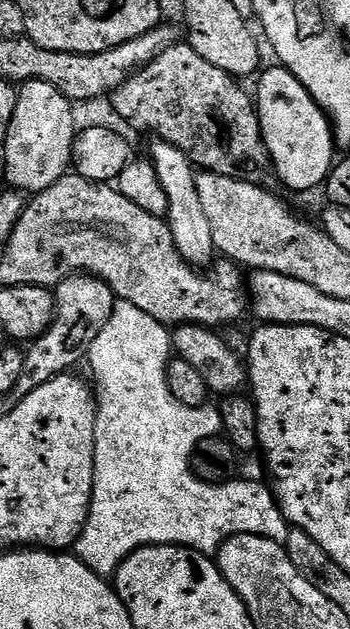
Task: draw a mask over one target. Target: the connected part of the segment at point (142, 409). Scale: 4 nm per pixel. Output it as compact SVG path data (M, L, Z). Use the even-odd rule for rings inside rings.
M118 300L112 310L112 318L104 322L104 330L96 334L96 342L92 342L88 353L88 365L94 371L94 376L98 379L96 387L96 426L94 427L94 489L92 490L92 502L88 510L88 518L84 522L82 532L78 540L72 546L73 555L77 556L88 570L92 570L103 578L113 577L118 571L118 567L128 559L138 548L150 548L153 544L180 544L183 548L193 548L195 552L202 552L204 555L213 557L222 548L222 543L228 538L239 536L240 534L252 534L253 536L267 536L270 540L275 540L278 544L285 545L291 525L287 524L282 511L278 509L278 501L275 500L273 491L262 484L257 484L254 480L241 480L235 478L226 481L225 484L210 484L207 480L201 480L194 473L192 461L194 459L194 447L200 442L204 442L209 436L217 436L222 432L222 413L217 407L207 406L205 408L193 408L184 406L168 390L168 378L166 371L172 359L172 332L167 325L156 322L152 314L144 314L144 310L136 310L132 302Z

